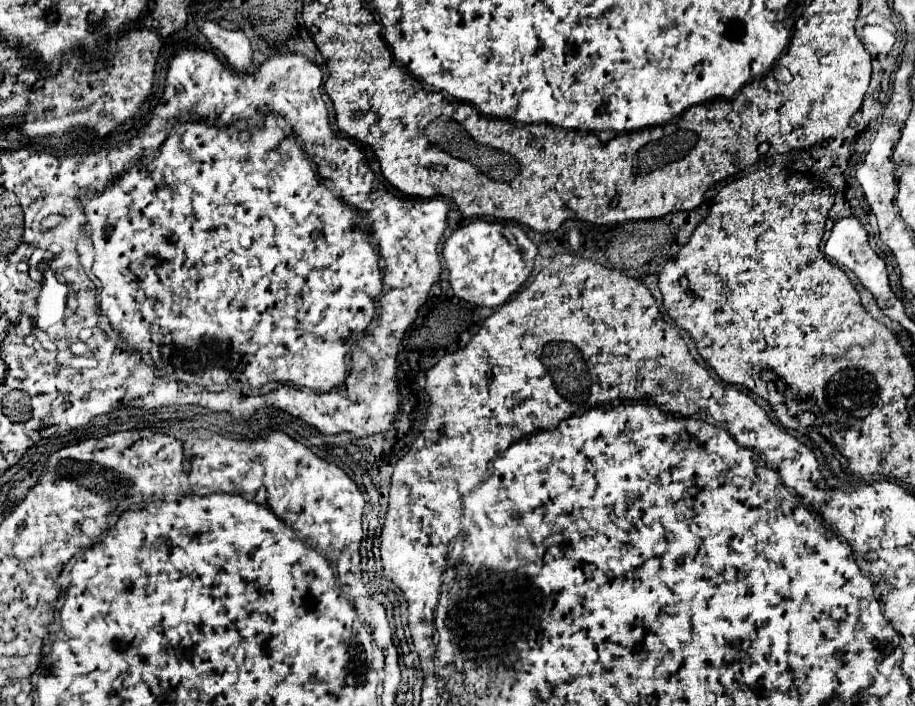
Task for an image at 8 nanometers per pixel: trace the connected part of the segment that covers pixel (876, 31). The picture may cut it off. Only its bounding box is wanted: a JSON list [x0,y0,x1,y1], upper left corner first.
[861,26,896,54]

